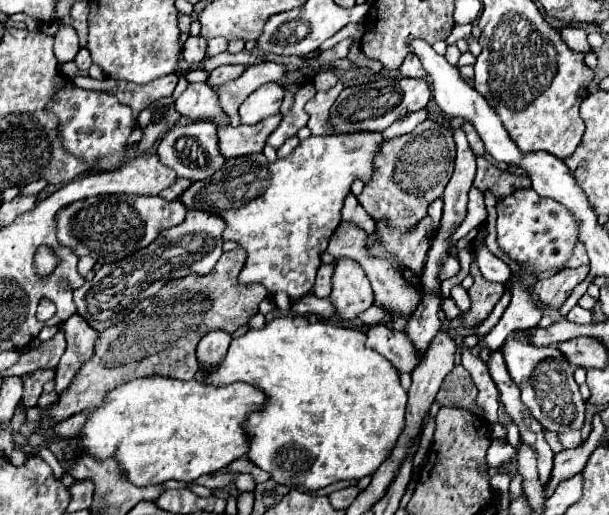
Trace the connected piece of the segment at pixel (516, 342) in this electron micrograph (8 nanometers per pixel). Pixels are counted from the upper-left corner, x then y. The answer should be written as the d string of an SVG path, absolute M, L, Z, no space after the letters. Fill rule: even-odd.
M513 332L503 348L501 348L509 374L515 384L521 388L521 400L529 406L533 416L551 432L563 434L569 430L581 430L585 424L585 402L579 394L579 386L573 380L575 368L567 362L567 358L555 348L545 346L537 348L529 342L527 334Z

